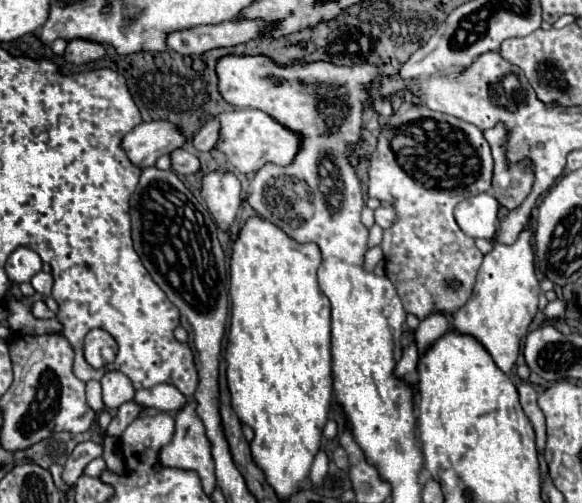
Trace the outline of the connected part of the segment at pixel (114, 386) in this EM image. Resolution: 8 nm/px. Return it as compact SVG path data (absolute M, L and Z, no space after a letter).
M108 371L100 383L102 383L102 399L108 409L120 407L122 403L132 401L134 397L132 381L120 371Z

